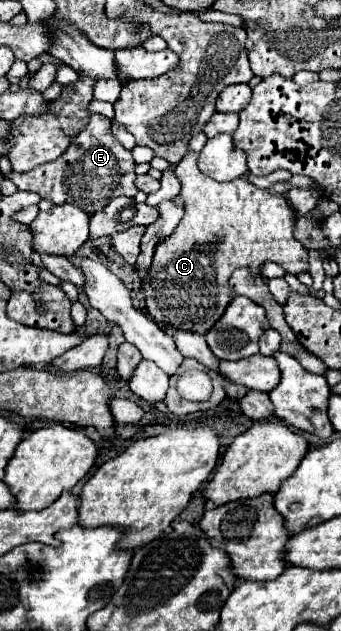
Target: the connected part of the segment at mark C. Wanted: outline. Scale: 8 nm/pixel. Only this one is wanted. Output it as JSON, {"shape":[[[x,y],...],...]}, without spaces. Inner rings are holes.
{"shape":[[[186,153],[184,159],[174,169],[181,191],[178,198],[183,201],[184,217],[174,229],[168,241],[156,247],[152,267],[148,275],[142,279],[142,291],[146,301],[146,311],[152,319],[164,329],[178,331],[194,331],[206,335],[214,323],[224,315],[228,303],[232,301],[230,291],[230,275],[234,269],[246,267],[252,275],[262,275],[262,265],[268,261],[278,263],[286,273],[306,273],[308,271],[308,251],[294,239],[294,209],[290,207],[284,195],[270,195],[266,189],[254,187],[246,177],[238,177],[236,181],[218,183],[208,175],[200,173],[196,165],[196,153]]]}

